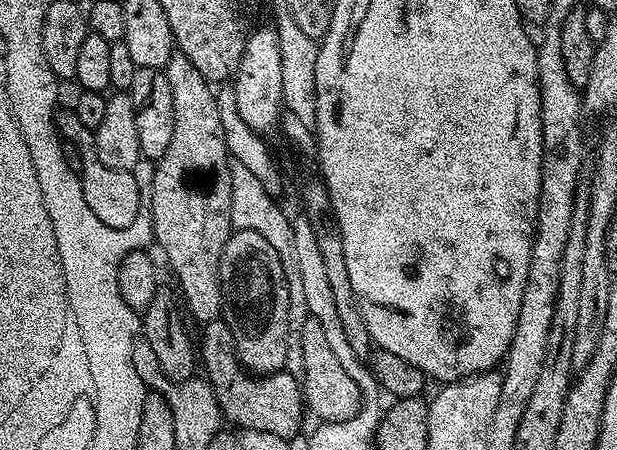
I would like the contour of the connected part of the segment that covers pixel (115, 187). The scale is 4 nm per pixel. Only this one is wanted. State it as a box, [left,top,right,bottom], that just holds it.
[56,111,143,229]

